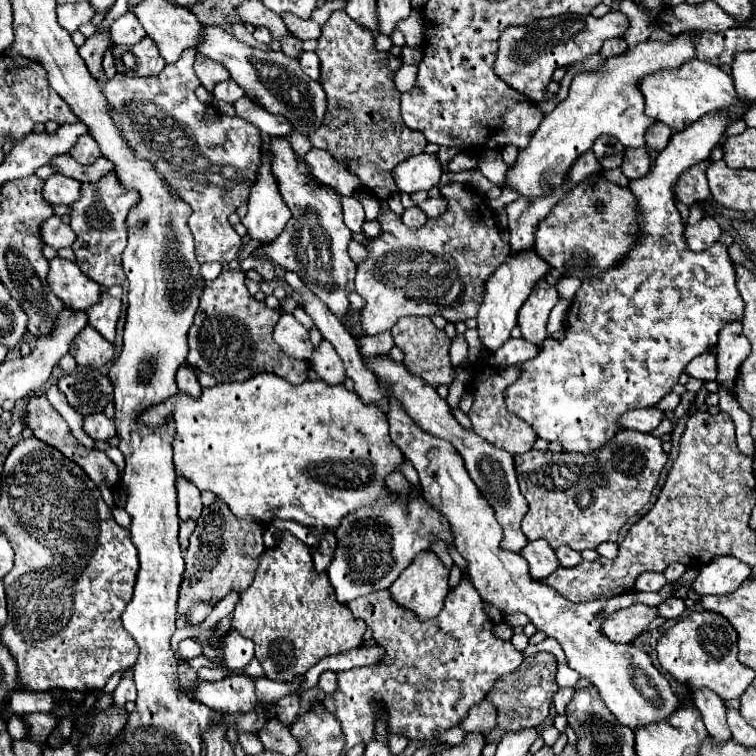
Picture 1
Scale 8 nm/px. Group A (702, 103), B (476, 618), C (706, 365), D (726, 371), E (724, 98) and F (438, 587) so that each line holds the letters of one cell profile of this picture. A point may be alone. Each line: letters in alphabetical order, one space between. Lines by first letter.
A E
B
C
D
F

